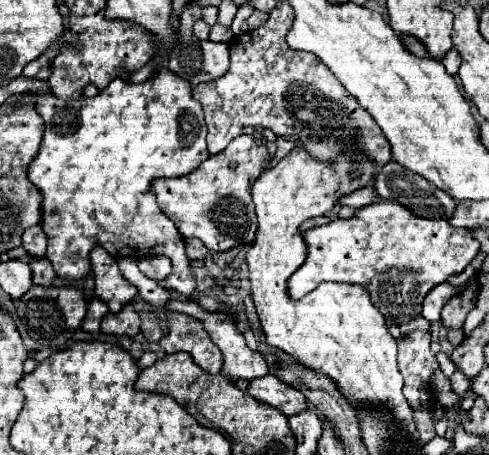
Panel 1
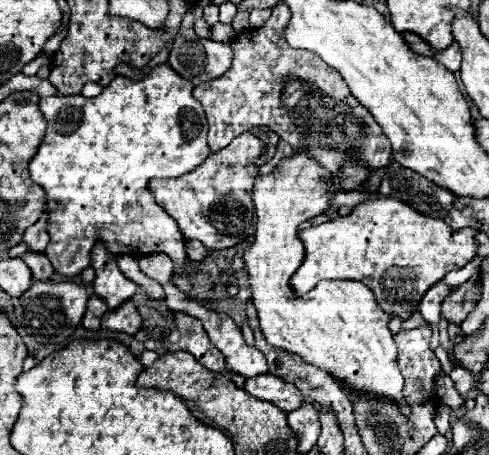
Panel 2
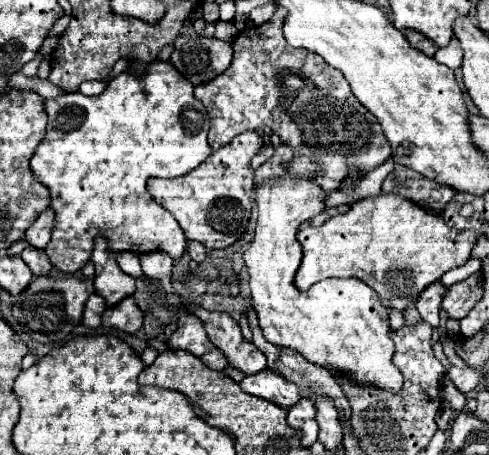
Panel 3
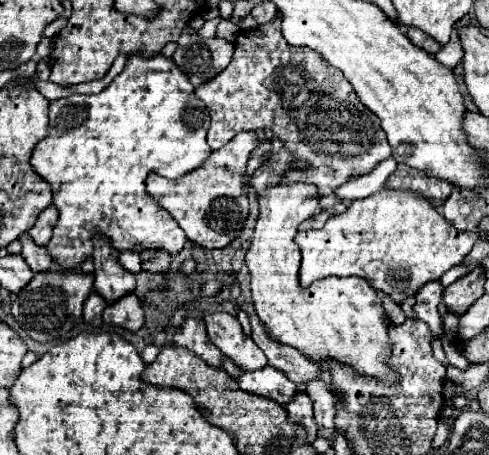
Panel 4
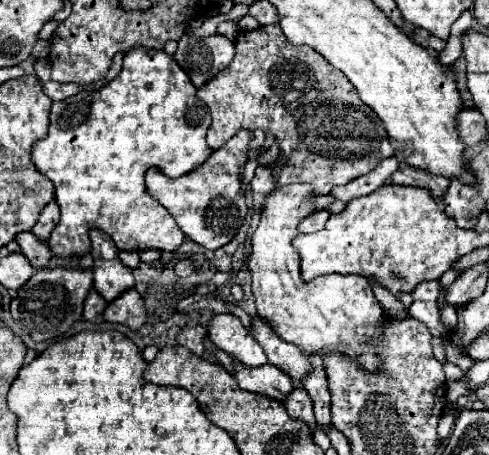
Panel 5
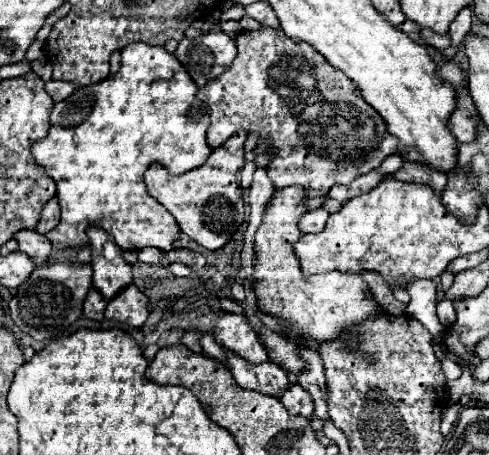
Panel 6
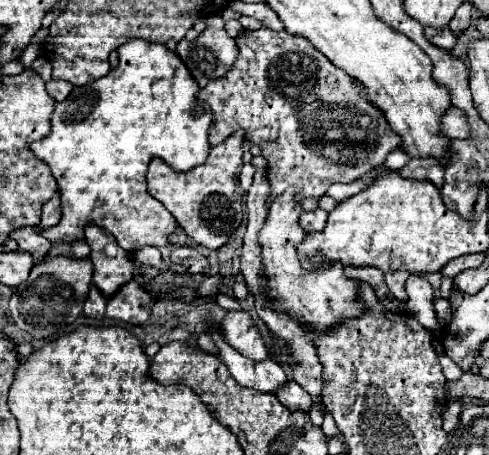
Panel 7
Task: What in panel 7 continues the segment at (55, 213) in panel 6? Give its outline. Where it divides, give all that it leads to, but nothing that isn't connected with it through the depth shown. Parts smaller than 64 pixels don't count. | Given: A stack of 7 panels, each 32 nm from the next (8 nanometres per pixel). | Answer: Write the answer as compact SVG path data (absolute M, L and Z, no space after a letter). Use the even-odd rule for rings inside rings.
M58 192L54 194L54 198L44 206L42 210L42 220L40 220L40 228L50 228L50 226L56 226L60 222L60 198L58 198Z

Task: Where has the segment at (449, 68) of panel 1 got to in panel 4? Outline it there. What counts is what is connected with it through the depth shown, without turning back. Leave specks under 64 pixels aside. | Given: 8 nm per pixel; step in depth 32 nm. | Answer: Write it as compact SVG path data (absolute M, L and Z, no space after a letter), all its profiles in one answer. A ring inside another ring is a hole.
M456 28L452 30L450 42L448 42L444 48L440 48L434 58L436 58L440 64L448 66L448 68L456 68L456 66L460 64L460 60L462 60L462 46L460 46L460 38L458 38L458 30L456 30Z

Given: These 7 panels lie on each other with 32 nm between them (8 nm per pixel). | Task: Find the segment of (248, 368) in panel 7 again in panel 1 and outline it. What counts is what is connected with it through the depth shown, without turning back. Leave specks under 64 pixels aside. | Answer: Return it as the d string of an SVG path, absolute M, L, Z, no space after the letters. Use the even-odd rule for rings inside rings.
M266 374L262 378L256 378L248 386L248 394L258 400L260 404L268 404L286 416L294 416L298 412L304 412L308 408L306 398L300 390L284 384L274 374Z

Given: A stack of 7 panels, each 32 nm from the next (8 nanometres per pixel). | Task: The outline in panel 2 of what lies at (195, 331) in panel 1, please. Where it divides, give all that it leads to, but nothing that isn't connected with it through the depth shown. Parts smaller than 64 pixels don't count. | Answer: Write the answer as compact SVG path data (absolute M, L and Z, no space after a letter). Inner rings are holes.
M182 312L174 314L174 328L168 334L168 338L162 340L162 346L168 352L186 350L210 372L224 372L222 352L208 340L208 334L204 332L200 320L188 314Z

